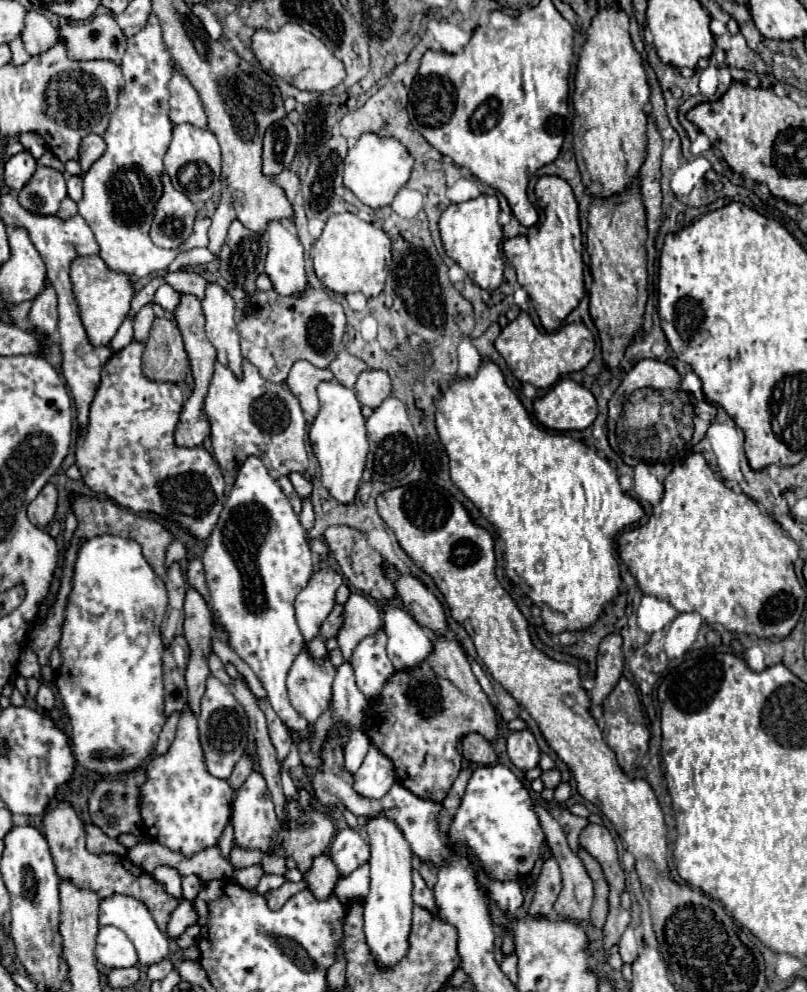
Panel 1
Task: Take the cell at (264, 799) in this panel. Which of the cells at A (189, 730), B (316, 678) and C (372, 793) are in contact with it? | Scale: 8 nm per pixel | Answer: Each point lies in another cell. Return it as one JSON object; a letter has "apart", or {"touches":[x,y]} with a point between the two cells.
{"A":{"touches":[231,805]},"B":"apart","C":"apart"}

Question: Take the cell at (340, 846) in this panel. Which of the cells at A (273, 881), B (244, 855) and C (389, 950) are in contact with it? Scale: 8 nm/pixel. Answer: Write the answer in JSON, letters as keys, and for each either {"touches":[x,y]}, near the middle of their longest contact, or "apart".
{"A":"apart","B":"apart","C":{"touches":[367,844]}}

